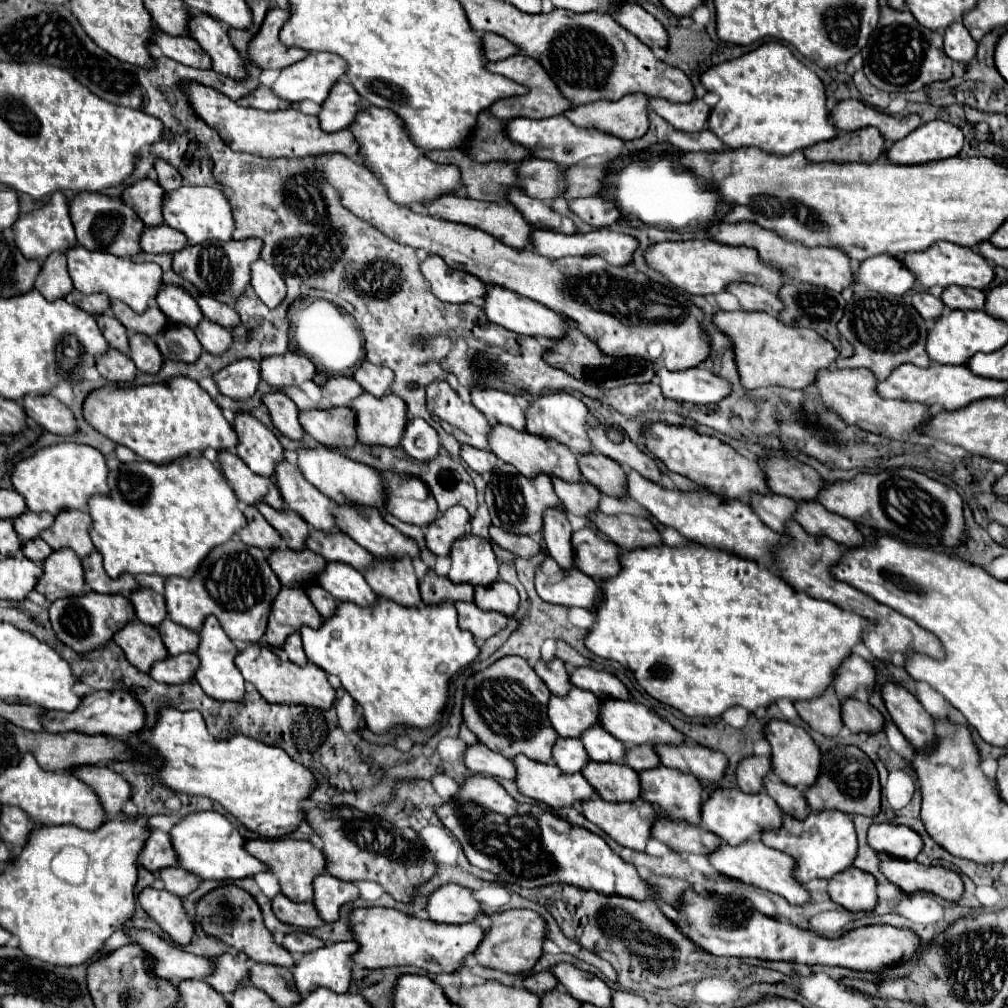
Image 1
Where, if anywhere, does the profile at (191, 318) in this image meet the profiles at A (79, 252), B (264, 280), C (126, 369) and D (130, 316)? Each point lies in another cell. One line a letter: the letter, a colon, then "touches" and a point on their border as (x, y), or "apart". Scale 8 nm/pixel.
A: touches (158, 291)
B: apart
C: apart
D: touches (162, 311)

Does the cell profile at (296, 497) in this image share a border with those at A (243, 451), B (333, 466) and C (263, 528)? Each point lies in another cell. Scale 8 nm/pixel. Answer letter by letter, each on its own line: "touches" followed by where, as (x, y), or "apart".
A: touches (275, 466)
B: touches (314, 485)
C: apart

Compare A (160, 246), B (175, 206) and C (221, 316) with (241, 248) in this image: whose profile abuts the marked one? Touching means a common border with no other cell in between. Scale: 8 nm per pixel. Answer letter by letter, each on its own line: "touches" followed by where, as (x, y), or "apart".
A: touches (180, 249)
B: touches (209, 239)
C: touches (216, 298)

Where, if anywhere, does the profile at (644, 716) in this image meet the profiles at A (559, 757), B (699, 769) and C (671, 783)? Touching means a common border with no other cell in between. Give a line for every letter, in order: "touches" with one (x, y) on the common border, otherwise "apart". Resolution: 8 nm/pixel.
A: apart
B: touches (671, 744)
C: apart

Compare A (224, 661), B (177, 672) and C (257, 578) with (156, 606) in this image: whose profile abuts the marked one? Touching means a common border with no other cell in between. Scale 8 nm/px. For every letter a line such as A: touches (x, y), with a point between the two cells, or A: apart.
A: apart
B: apart
C: touches (165, 606)

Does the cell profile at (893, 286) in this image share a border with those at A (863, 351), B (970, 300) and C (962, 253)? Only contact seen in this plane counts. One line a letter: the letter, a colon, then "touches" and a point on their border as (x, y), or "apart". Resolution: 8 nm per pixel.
A: touches (880, 291)
B: apart
C: touches (910, 270)

